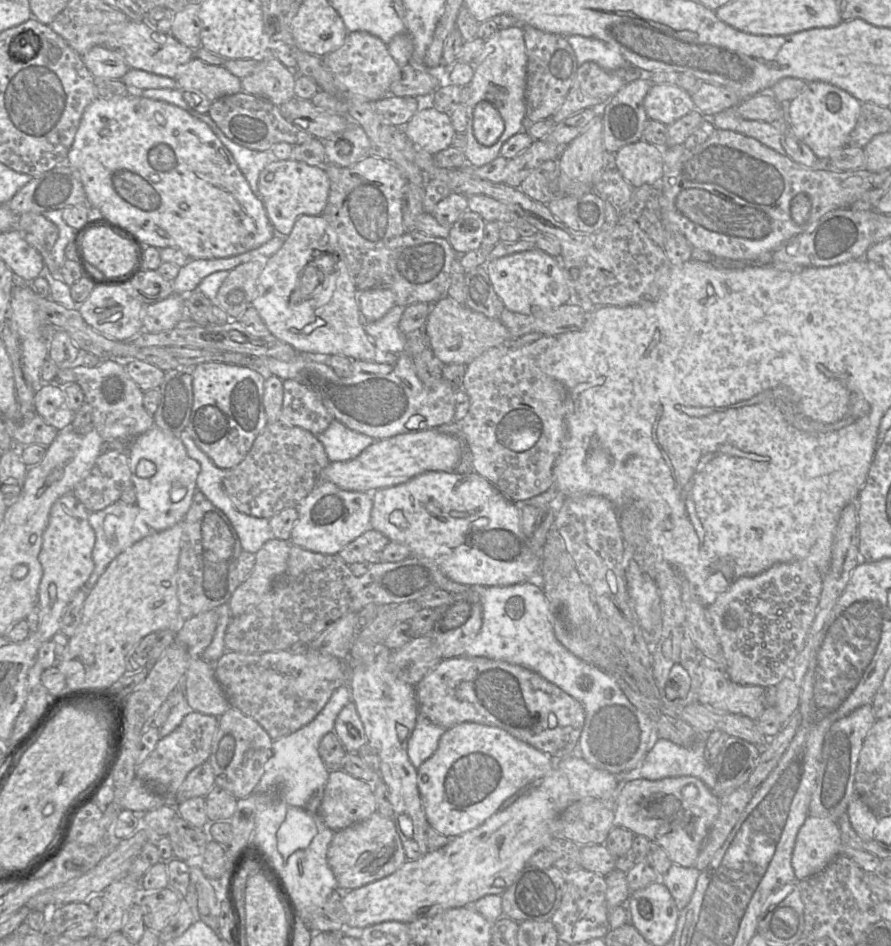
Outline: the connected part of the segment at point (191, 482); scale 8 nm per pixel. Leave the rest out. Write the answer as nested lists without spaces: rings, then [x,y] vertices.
[[[154,425],[136,438],[128,457],[136,505],[146,524],[160,532],[183,521],[192,504],[201,466],[189,457],[180,437]]]

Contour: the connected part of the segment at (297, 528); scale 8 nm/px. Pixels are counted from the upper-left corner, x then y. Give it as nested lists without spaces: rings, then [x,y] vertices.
[[[321,480],[296,506],[298,519],[291,532],[291,544],[315,553],[338,554],[347,544],[371,529],[371,493],[342,490],[328,480]]]

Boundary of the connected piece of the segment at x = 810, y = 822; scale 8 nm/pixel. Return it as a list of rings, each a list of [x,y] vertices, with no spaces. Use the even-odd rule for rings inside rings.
[[[809,815],[797,834],[792,853],[796,880],[805,880],[821,872],[841,853],[841,848],[838,822]]]

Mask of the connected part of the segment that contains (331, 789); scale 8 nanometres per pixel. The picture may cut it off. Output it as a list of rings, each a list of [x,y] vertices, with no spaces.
[[[343,769],[330,770],[320,804],[325,825],[341,830],[370,817],[376,812],[372,784],[358,779]]]

